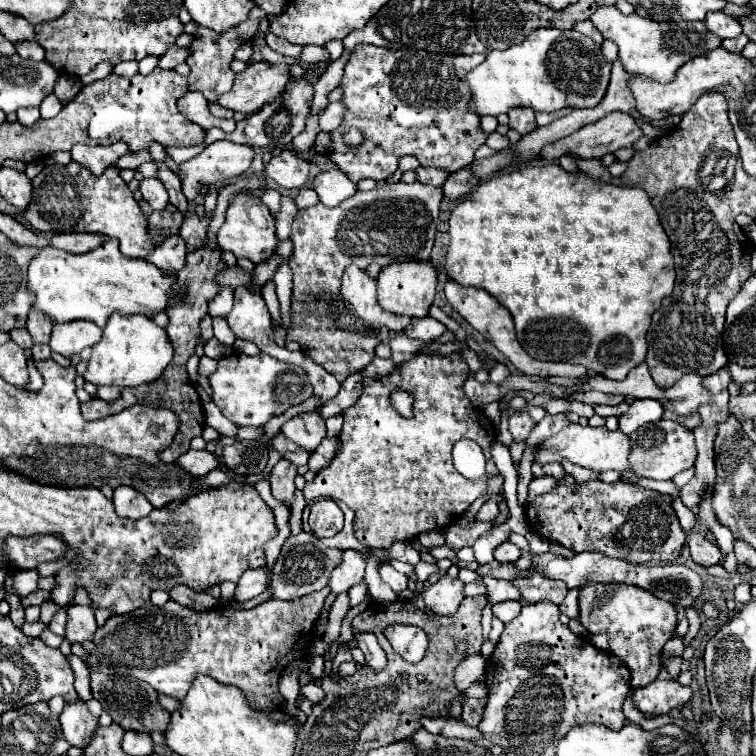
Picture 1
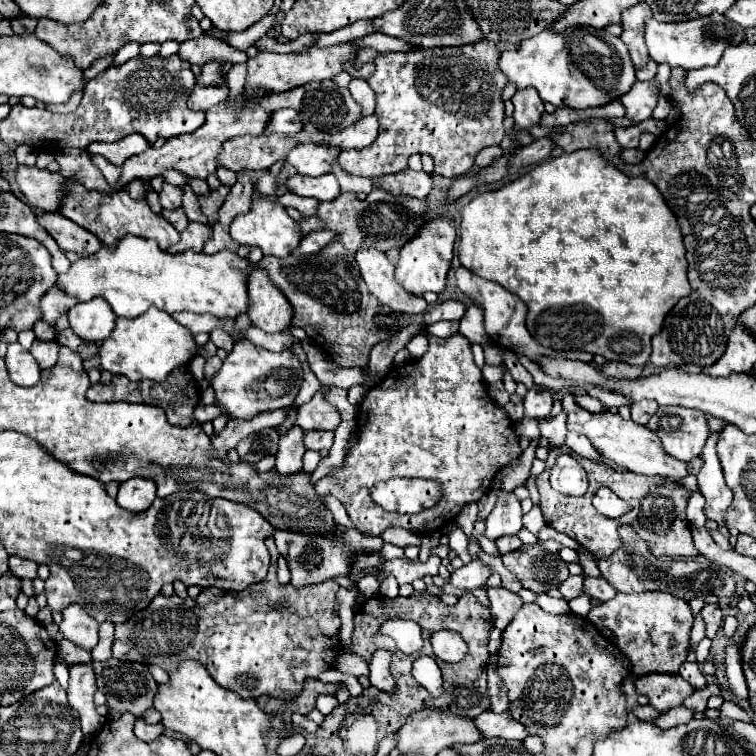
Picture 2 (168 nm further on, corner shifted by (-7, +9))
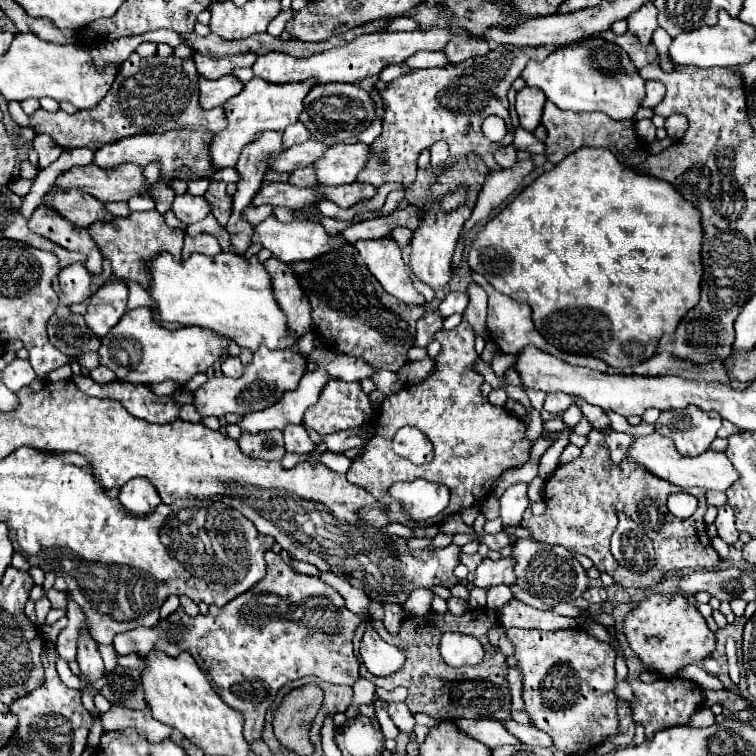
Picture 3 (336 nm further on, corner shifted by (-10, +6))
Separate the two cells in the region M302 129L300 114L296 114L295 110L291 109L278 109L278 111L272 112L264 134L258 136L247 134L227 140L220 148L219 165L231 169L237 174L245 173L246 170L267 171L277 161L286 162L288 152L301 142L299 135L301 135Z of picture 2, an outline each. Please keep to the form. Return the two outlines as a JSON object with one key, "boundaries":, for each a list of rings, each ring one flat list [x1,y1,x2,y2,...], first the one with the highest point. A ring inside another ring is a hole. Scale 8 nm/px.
{"boundaries":[[[278,109,278,111,272,112,264,134,283,134,285,136,299,137,302,129,300,114,296,114,295,110,291,109]],[[283,134,242,135,221,146,219,165,237,174,246,170,264,172,277,161,286,162,288,152,300,142,299,137]]]}

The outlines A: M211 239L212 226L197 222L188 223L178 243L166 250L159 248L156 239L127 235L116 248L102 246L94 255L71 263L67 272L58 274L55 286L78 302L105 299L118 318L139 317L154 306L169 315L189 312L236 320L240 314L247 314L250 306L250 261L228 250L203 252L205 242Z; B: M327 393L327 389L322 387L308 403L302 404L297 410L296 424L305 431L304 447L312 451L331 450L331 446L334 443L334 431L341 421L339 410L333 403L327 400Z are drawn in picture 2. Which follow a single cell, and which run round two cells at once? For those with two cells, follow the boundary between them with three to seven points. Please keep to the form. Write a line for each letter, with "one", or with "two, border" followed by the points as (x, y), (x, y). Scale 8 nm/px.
A: two, border (165, 250), (171, 253), (188, 249), (202, 252)
B: two, border (333, 431), (307, 430), (305, 432)

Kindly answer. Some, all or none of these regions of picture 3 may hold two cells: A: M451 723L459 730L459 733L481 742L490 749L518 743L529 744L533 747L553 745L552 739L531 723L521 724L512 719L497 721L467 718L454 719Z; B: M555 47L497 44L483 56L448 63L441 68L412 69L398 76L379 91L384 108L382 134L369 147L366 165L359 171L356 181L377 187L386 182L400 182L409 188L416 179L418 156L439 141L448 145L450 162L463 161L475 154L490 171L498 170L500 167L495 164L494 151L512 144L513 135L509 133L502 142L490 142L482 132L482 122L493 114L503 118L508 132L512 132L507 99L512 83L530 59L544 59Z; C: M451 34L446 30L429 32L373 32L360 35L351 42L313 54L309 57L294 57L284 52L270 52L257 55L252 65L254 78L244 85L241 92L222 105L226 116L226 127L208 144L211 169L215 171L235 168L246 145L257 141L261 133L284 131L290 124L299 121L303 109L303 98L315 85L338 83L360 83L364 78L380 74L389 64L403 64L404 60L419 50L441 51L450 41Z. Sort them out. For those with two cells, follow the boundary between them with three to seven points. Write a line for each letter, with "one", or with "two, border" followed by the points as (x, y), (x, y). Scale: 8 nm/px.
A: two, border (502, 721), (501, 723), (519, 742)
B: one
C: two, border (255, 77), (260, 77), (271, 84), (288, 84), (290, 82), (311, 79), (315, 84)

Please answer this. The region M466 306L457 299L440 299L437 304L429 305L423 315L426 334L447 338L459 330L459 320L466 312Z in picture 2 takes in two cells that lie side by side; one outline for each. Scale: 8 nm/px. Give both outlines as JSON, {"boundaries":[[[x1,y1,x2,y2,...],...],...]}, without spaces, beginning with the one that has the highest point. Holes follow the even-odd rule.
{"boundaries":[[[440,299,437,304,429,305,423,315,424,325,432,325,439,321,459,321,466,312,466,306,457,299]],[[439,321,427,326,426,334,428,336,436,336,447,338,455,334,459,330,459,321]]]}

